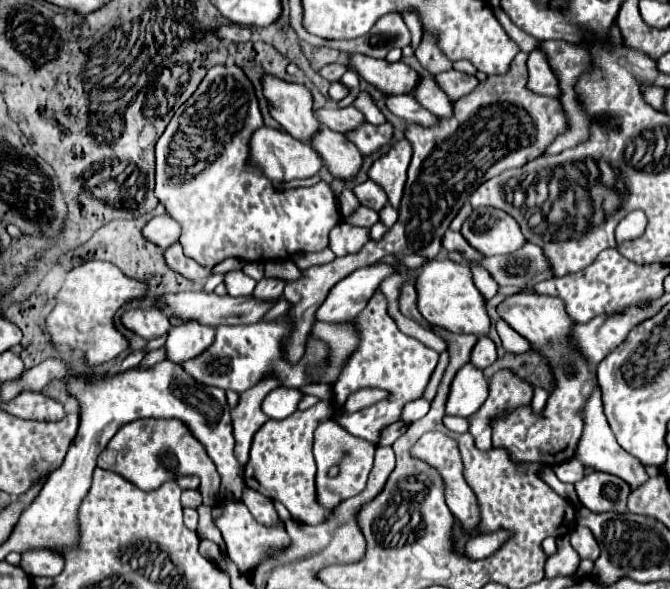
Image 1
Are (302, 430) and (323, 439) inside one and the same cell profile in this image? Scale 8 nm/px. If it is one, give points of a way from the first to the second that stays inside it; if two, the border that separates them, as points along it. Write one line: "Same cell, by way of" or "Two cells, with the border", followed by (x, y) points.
Two cells, with the border (332, 510), (325, 509), (316, 498), (316, 462), (313, 454), (313, 443), (314, 432), (320, 422), (335, 417)

